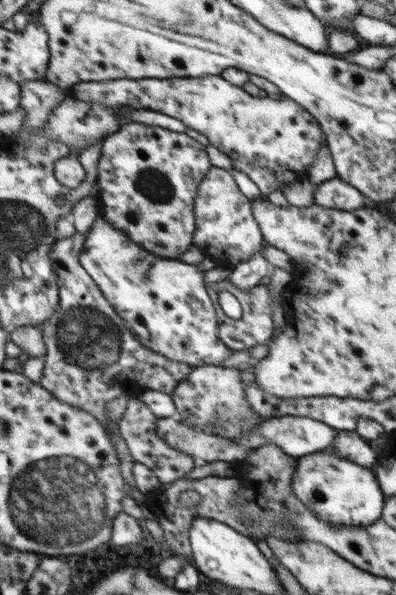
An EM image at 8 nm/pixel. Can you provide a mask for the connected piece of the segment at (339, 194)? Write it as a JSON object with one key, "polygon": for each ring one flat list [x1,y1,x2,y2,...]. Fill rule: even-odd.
{"polygon":[[337,177,315,184,313,203,327,208,351,211,364,205,365,196,361,191]]}

